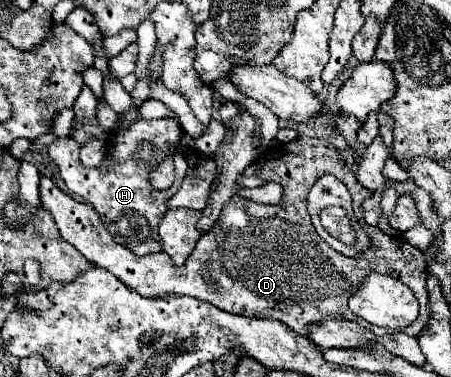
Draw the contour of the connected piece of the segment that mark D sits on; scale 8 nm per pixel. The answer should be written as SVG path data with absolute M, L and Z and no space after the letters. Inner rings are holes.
M298 137L296 141L288 143L288 145L270 145L242 175L238 181L242 187L262 187L266 183L278 183L284 189L282 201L278 205L264 205L264 203L254 203L250 199L244 199L240 195L234 195L222 209L220 219L216 221L216 225L212 227L212 231L208 231L206 235L202 235L194 247L194 251L190 253L190 257L186 259L186 263L182 267L174 267L170 261L168 253L156 253L156 255L148 255L148 257L136 257L134 253L130 253L130 249L118 245L114 241L114 237L110 237L110 231L102 225L98 213L94 211L92 205L88 203L78 203L76 199L72 199L70 195L62 193L52 179L42 177L40 179L40 199L42 205L52 213L60 235L64 237L64 241L68 241L70 245L74 245L90 263L110 271L114 277L118 277L122 283L130 285L134 291L138 291L142 297L170 297L170 295L188 295L200 301L208 301L210 305L234 313L234 315L242 315L242 317L256 317L256 319L274 319L274 321L282 321L288 327L292 327L296 333L302 333L302 337L310 337L308 335L308 325L316 325L326 321L328 317L344 317L348 321L356 321L362 327L368 327L372 331L372 325L366 323L364 319L356 317L350 309L348 309L348 299L352 297L354 289L358 289L358 285L362 285L362 281L366 279L366 273L378 271L378 273L386 273L386 275L394 275L394 279L402 281L404 285L408 285L412 289L412 293L416 295L416 299L420 303L426 303L428 299L428 289L426 289L426 279L428 279L428 265L422 257L422 251L412 247L406 241L400 241L398 237L388 237L386 233L382 233L377 226L369 226L362 217L362 201L372 197L372 193L368 189L364 189L354 173L342 165L342 159L338 155L338 151L324 139L310 139L310 137ZM322 175L334 175L338 177L350 191L353 199L353 210L358 213L355 216L359 225L364 231L369 232L369 237L375 247L370 248L368 253L362 253L356 259L344 257L340 253L336 253L334 249L330 249L326 245L326 241L320 241L320 237L316 235L308 209L306 209L306 197L314 185L314 181L318 181L318 177Z

